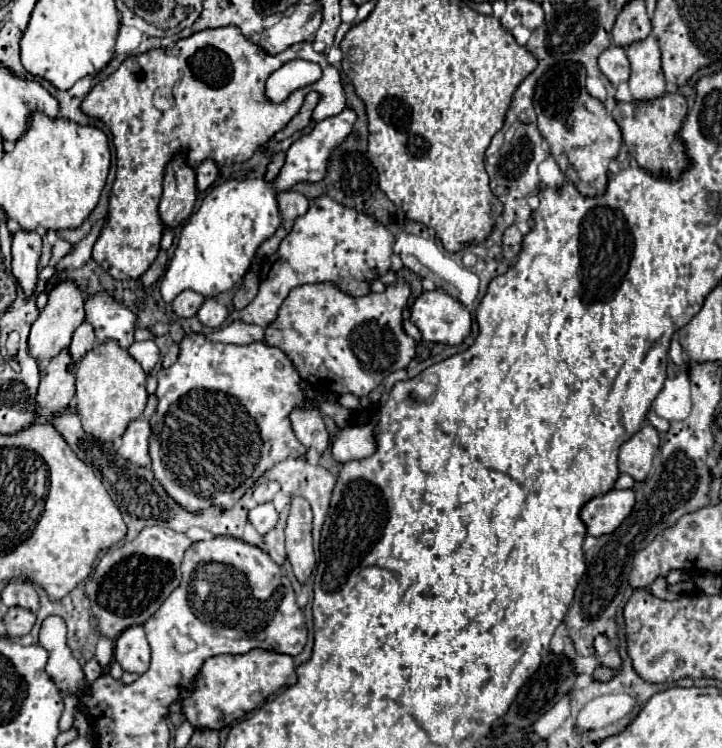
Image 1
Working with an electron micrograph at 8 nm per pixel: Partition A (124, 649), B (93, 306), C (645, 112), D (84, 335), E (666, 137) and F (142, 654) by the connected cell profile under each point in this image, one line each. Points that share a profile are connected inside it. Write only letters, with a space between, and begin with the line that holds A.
A F
B
C E
D

